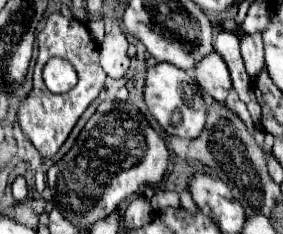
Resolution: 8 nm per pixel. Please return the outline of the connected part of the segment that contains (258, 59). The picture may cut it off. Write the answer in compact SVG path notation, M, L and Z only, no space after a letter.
M240 34L240 48L246 72L256 76L264 68L264 50L262 50L262 36L260 34Z

